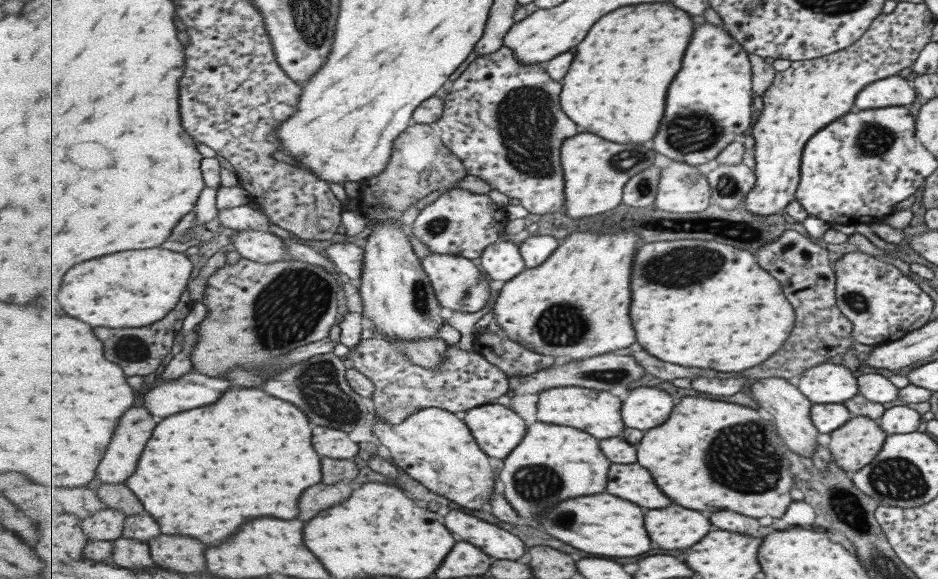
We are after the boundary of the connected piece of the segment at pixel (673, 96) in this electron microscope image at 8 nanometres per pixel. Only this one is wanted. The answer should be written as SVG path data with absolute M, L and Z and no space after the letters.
M703 23L693 34L685 66L669 88L665 126L654 139L653 149L689 166L711 167L723 148L735 142L756 121L753 112L753 72L750 52L727 30Z

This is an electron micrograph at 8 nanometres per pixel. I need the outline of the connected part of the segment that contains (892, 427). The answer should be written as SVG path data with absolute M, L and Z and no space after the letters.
M907 405L892 406L883 410L883 414L874 421L886 435L915 432L921 424L920 415Z

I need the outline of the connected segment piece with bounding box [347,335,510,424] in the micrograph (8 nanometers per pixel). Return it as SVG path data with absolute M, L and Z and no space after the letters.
M375 335L359 343L355 349L350 350L347 357L353 367L375 383L372 396L374 414L389 424L401 424L411 414L417 414L425 408L441 408L455 413L495 404L497 398L507 394L510 389L509 376L505 371L495 364L491 365L475 349L465 351L457 345L451 345L447 350L447 360L437 370L429 370L413 362L403 350L383 336Z

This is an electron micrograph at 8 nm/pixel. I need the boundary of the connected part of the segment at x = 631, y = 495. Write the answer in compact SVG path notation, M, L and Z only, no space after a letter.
M612 463L611 474L609 474L609 494L617 494L619 498L629 498L631 502L637 502L639 506L645 508L667 508L673 504L673 500L669 500L663 490L657 486L657 482L653 480L653 474L643 468L641 464L621 464Z

